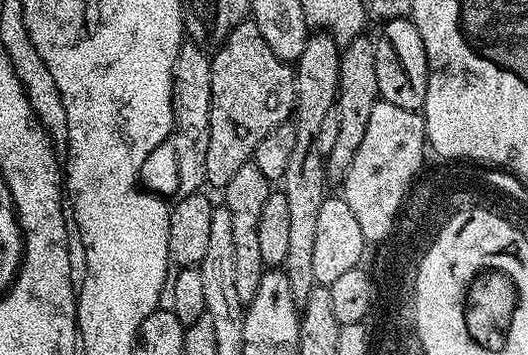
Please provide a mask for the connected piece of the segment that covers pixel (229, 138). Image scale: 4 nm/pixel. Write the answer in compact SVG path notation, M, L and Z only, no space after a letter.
M254 20L242 21L214 50L211 57L211 126L209 151L205 155L207 185L219 191L226 190L229 179L233 179L239 168L254 158L257 143L261 143L261 139L265 139L273 127L284 124L292 116L294 107L294 68L269 51L269 43L261 39L261 31L257 31Z

